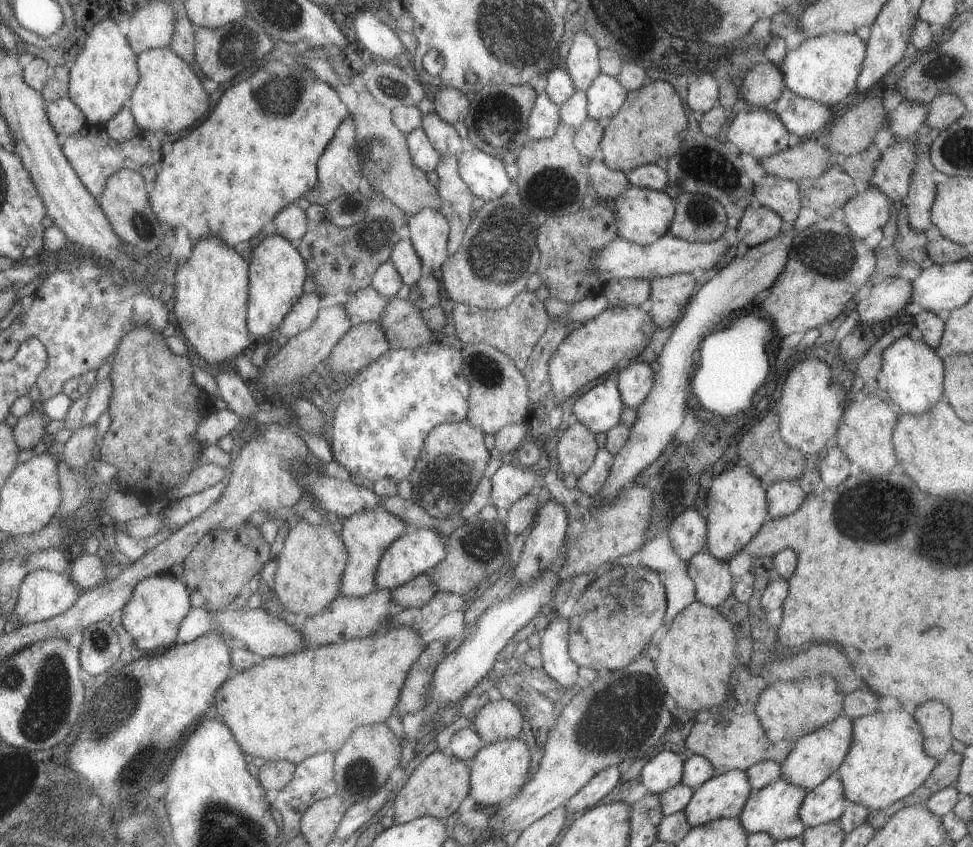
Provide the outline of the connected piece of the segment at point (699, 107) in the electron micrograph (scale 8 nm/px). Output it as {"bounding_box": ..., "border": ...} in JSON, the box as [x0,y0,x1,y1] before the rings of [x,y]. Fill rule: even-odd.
{"bounding_box":[686,74,720,115],"border":[[[703,74],[696,77],[688,86],[686,104],[696,115],[703,115],[708,109],[718,104],[720,81],[712,74]]]}

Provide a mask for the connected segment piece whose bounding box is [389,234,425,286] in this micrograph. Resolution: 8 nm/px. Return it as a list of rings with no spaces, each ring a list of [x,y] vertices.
[[[407,234],[392,247],[389,260],[400,274],[403,284],[408,286],[416,284],[425,273],[422,270],[420,257]]]

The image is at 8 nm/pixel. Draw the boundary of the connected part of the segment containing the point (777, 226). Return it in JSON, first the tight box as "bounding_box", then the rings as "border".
{"bounding_box":[736,206,783,247],"border":[[[748,206],[736,228],[737,237],[749,247],[755,247],[774,238],[782,228],[783,220],[769,208]]]}

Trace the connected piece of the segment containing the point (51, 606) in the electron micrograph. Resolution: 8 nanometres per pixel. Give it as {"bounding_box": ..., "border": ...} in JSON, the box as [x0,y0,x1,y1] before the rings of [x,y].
{"bounding_box":[11,569,82,625],"border":[[[50,569],[35,570],[26,575],[20,583],[11,619],[19,620],[24,625],[47,621],[72,608],[81,593],[82,590],[68,573],[56,573]]]}

